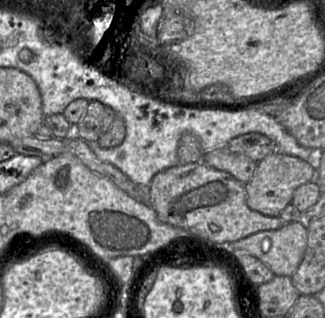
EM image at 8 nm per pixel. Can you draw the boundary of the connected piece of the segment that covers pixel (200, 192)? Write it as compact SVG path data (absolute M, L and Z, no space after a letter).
M204 161L176 165L158 172L150 182L150 204L158 218L170 225L189 231L211 243L230 243L267 230L277 230L286 224L280 217L268 217L250 209L246 203L245 184L231 174L217 170Z

